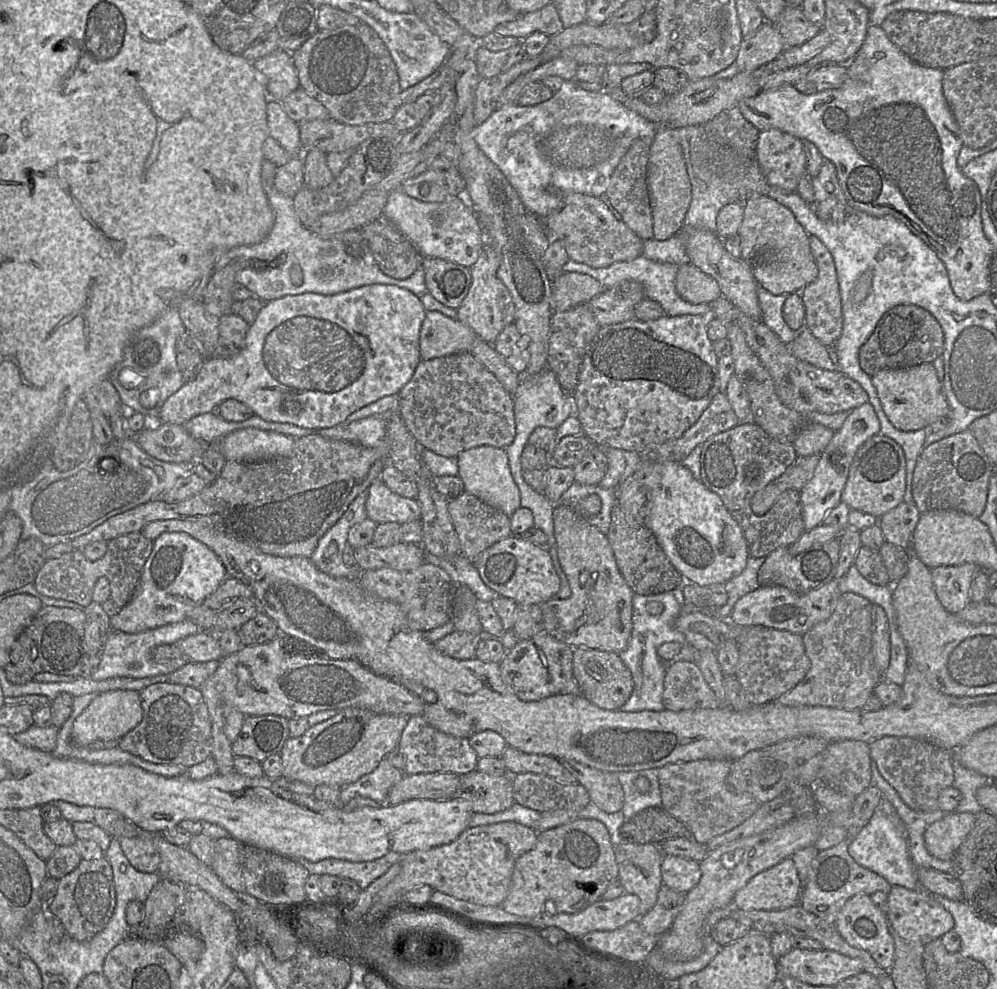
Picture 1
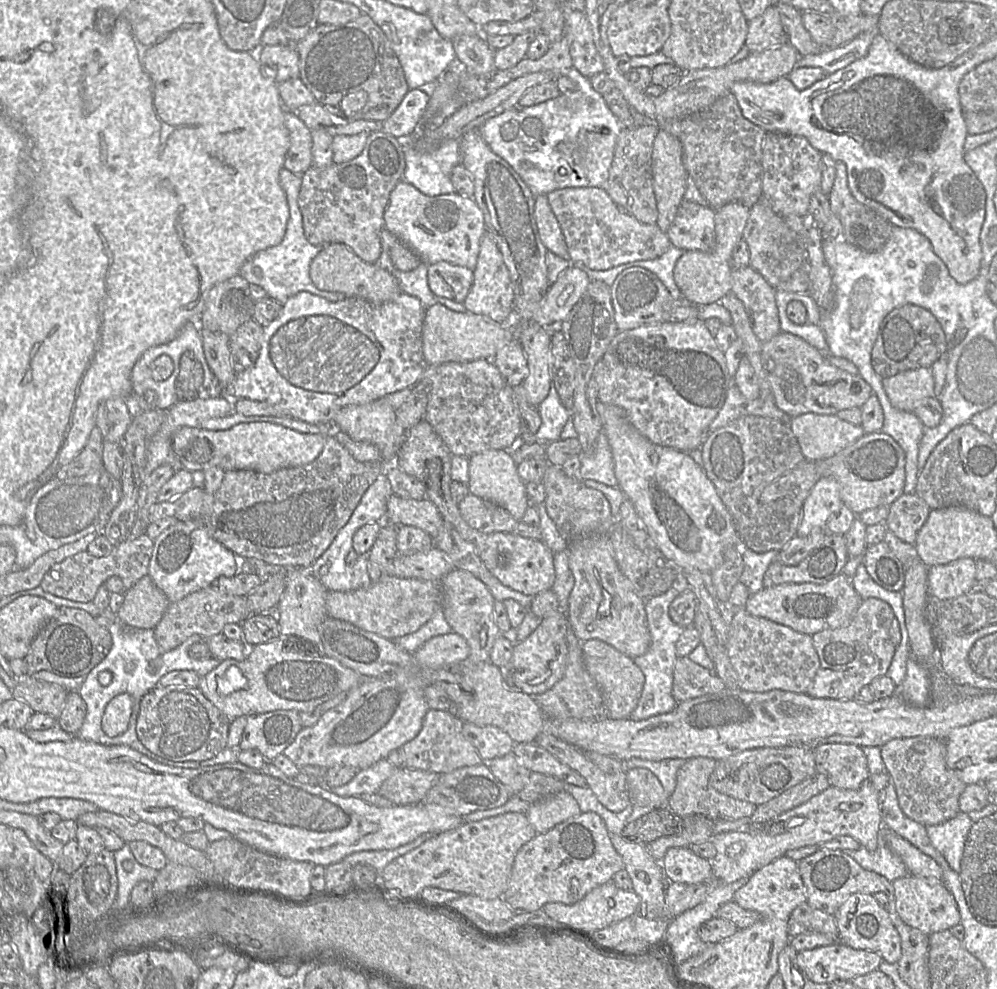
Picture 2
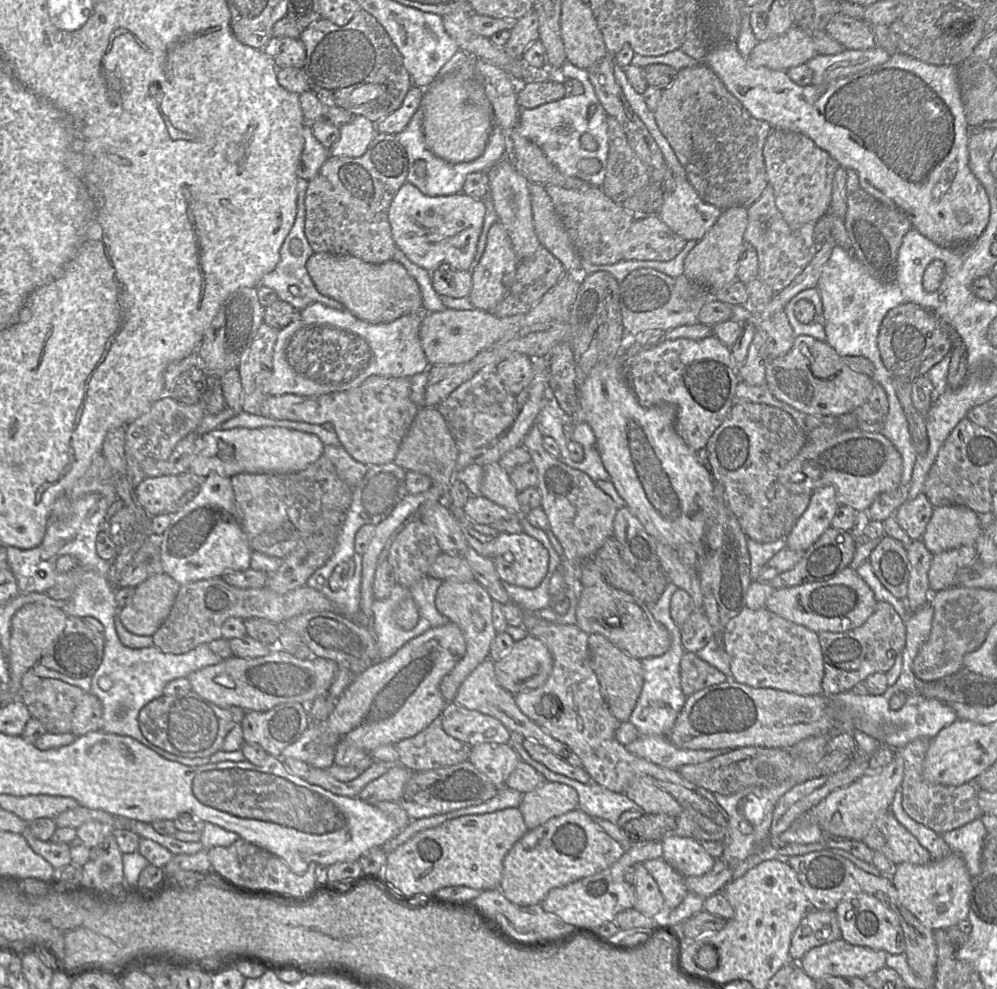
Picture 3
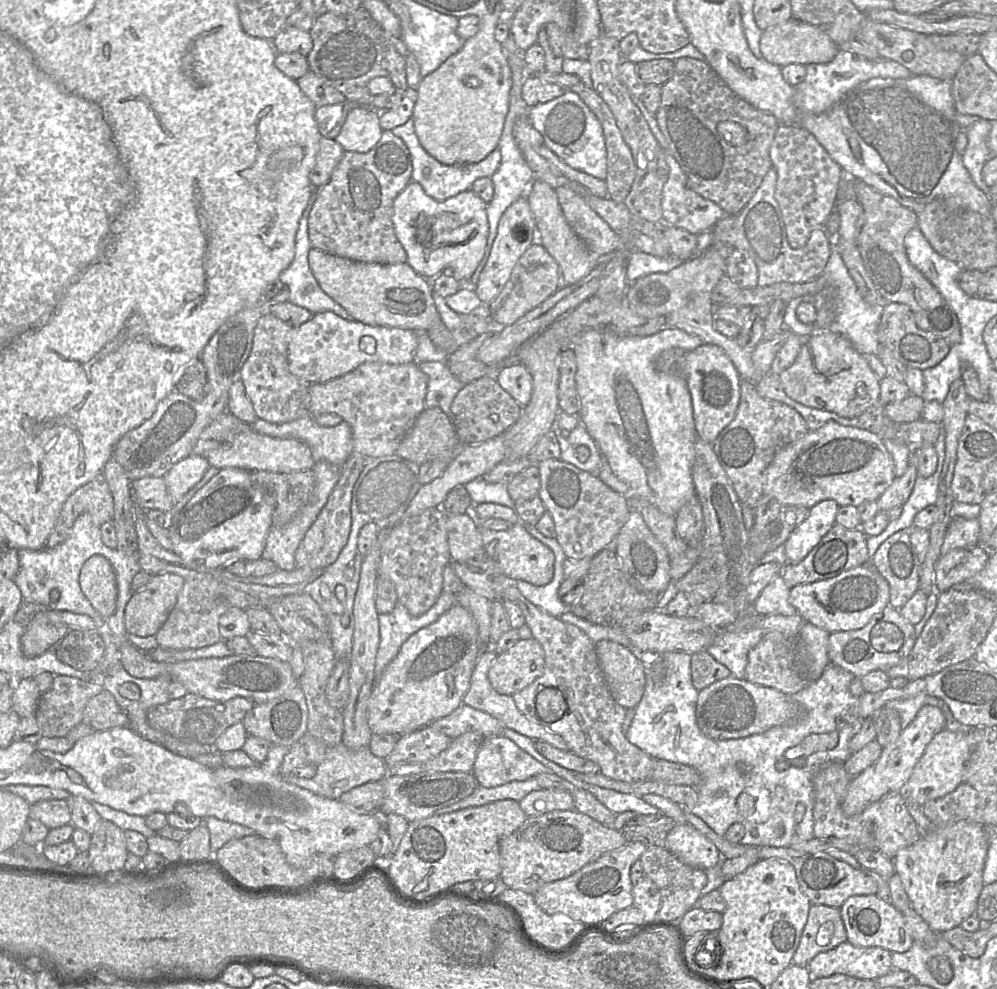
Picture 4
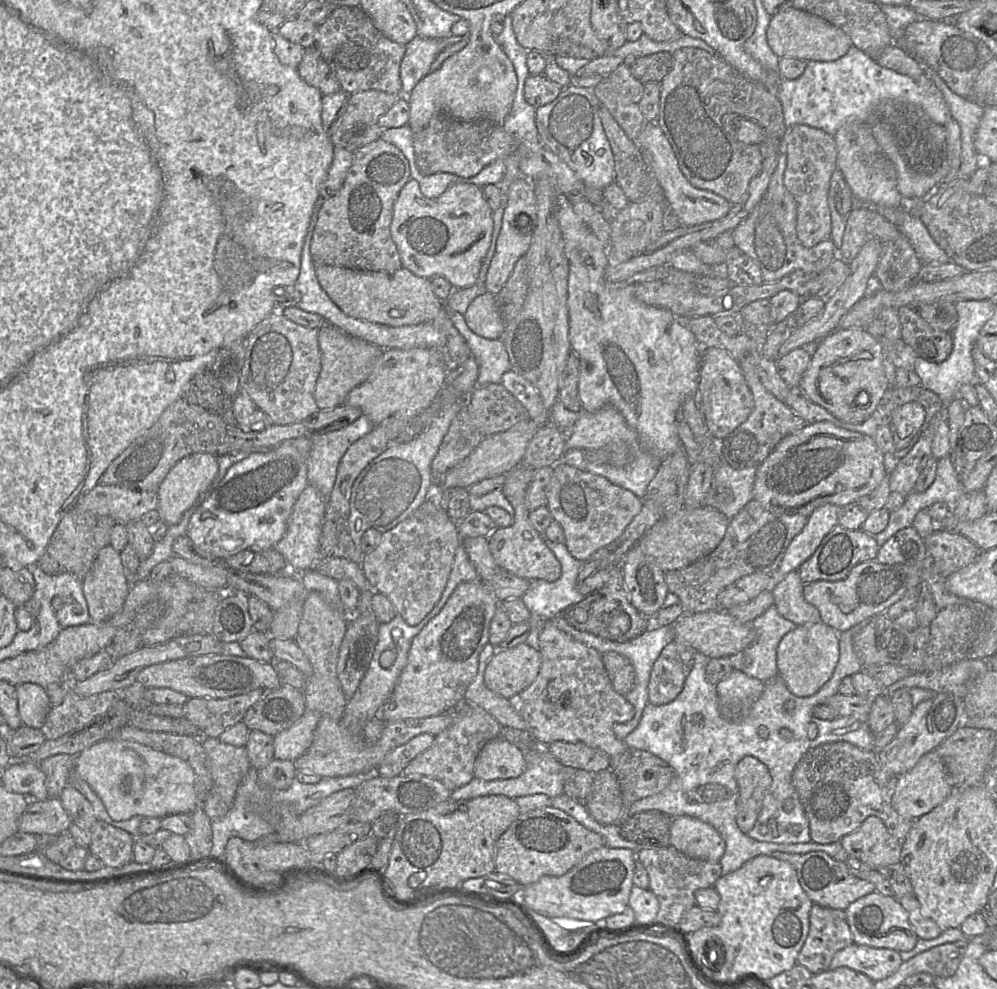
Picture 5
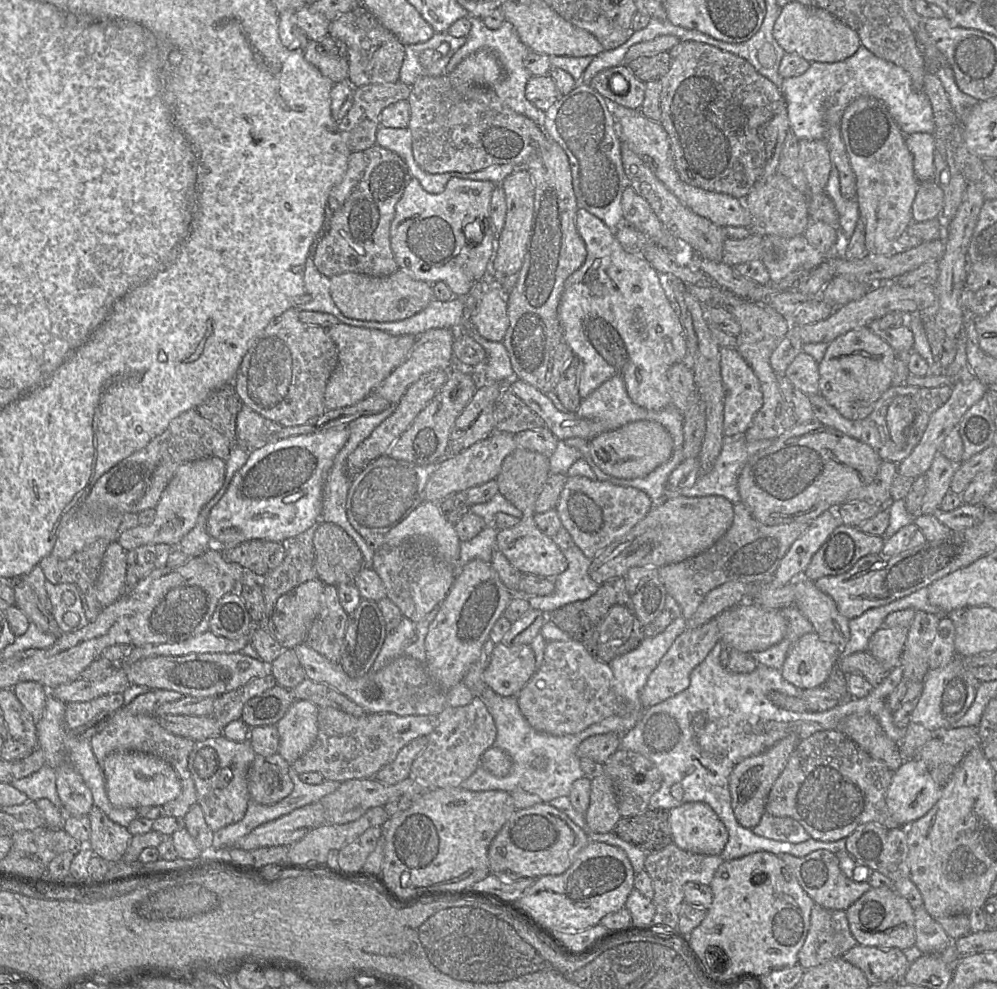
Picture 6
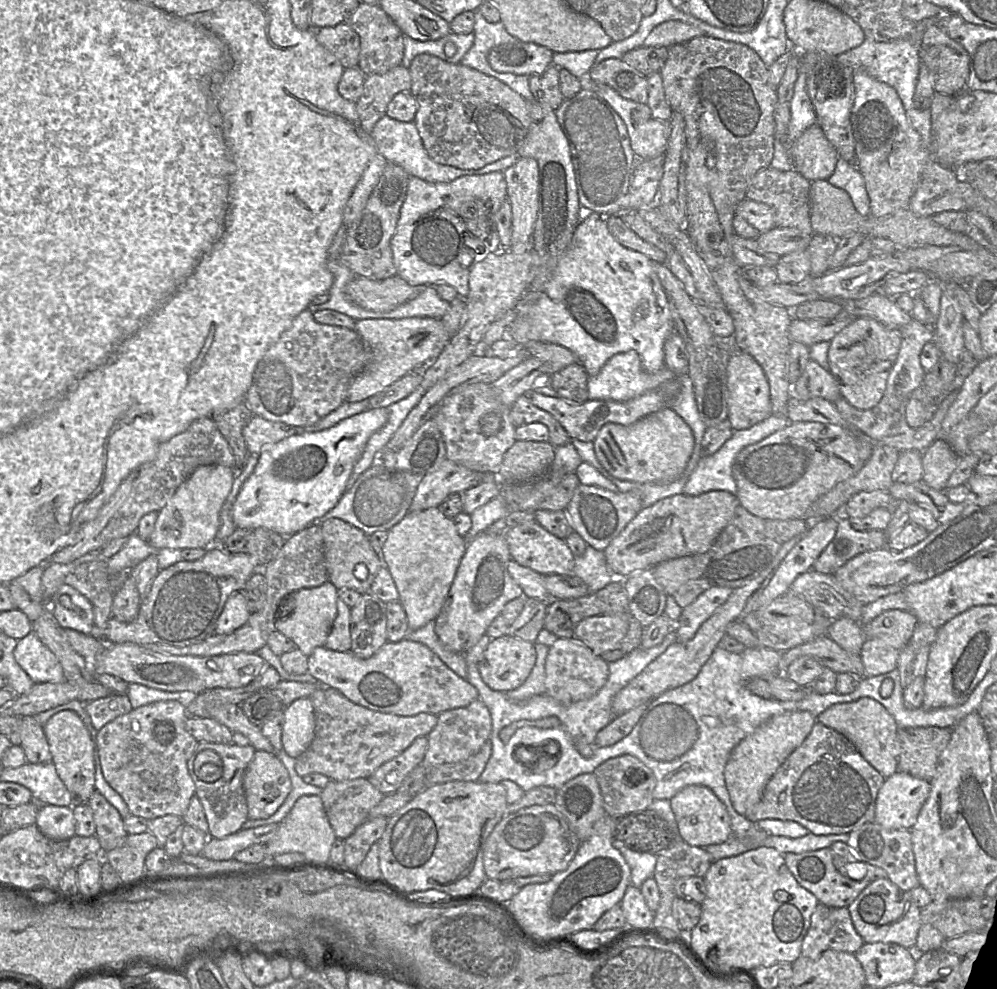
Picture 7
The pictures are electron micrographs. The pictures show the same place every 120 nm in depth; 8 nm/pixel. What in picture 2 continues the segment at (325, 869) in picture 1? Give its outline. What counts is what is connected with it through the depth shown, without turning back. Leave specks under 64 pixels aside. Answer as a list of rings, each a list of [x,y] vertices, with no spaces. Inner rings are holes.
[[[425,833],[413,840],[412,842],[403,846],[390,850],[375,850],[375,851],[360,851],[354,852],[346,856],[342,861],[349,866],[354,867],[358,864],[369,865],[373,867],[378,874],[381,874],[384,868],[394,859],[405,855],[406,853],[416,849],[422,843],[427,841],[433,835],[432,833]]]

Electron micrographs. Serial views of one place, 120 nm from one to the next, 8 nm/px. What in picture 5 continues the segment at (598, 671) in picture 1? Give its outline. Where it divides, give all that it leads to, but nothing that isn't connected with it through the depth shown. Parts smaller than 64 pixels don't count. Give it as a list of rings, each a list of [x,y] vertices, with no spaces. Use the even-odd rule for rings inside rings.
[[[608,651],[602,654],[602,662],[613,689],[620,695],[626,695],[635,684],[635,671],[628,658]]]

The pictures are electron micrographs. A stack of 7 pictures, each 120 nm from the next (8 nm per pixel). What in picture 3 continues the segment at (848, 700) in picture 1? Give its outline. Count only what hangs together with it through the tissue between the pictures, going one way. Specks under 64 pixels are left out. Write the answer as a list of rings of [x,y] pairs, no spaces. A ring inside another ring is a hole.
[[[877,601],[874,612],[861,626],[845,632],[821,632],[818,639],[824,662],[822,694],[834,696],[852,690],[871,674],[887,673],[905,649],[906,624],[891,604]]]

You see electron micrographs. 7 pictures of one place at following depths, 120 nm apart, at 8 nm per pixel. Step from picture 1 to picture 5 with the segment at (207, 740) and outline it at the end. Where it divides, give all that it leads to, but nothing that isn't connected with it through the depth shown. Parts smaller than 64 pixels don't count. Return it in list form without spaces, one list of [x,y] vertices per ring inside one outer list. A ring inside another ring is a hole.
[[[255,689],[225,699],[188,698],[184,703],[184,718],[192,723],[203,737],[218,738],[226,729],[242,721],[246,711],[264,694],[263,689]]]

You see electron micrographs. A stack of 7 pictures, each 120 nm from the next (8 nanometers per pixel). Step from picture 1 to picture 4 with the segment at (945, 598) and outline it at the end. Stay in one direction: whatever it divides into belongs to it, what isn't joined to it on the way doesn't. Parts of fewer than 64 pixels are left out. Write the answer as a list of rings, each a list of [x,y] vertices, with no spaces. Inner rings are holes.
[[[952,518],[946,531],[941,555],[959,548],[970,548],[980,544],[979,519]]]

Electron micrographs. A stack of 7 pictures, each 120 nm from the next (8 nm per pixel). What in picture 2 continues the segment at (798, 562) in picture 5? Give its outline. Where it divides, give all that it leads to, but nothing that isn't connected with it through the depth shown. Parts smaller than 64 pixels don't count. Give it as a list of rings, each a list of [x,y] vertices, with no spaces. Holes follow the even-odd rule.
[[[833,477],[820,478],[803,503],[796,536],[804,537],[815,529],[825,528],[842,504],[838,481]]]

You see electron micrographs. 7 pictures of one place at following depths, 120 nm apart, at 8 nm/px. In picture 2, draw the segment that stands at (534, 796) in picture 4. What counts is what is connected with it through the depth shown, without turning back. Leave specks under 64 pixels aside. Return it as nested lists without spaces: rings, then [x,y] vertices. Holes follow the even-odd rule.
[[[559,792],[529,805],[526,817],[537,834],[544,834],[559,823],[581,813],[575,798]]]

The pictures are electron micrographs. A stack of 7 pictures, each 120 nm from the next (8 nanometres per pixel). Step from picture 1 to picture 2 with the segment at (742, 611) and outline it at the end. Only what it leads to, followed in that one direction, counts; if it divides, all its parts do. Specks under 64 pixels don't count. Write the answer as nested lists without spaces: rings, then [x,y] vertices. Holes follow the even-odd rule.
[[[840,573],[825,584],[782,584],[763,587],[749,597],[744,609],[753,616],[769,619],[812,636],[823,630],[846,627],[852,621],[862,601],[852,585],[852,579]]]

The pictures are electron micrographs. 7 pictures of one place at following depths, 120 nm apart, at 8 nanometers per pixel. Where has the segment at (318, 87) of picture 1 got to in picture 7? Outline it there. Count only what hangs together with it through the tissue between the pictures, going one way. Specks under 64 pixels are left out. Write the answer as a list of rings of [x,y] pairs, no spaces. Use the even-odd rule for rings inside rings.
[[[359,5],[347,16],[346,22],[359,35],[360,53],[357,66],[365,75],[384,74],[402,63],[404,34],[379,5]]]

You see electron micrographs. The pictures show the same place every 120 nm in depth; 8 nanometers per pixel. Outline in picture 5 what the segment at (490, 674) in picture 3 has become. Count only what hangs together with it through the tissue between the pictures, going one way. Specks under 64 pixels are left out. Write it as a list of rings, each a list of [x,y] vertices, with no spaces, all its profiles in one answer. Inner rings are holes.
[[[487,643],[480,652],[477,673],[465,691],[464,701],[489,713],[503,728],[527,731],[525,721],[514,710],[509,699],[492,692],[484,683],[487,663],[496,650],[495,646]]]

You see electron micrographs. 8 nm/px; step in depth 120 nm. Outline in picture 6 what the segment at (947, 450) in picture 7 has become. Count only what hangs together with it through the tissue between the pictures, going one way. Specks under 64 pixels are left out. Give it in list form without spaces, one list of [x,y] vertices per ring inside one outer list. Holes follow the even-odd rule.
[[[940,452],[935,456],[930,468],[925,473],[927,489],[919,513],[933,514],[939,508],[942,499],[950,490],[956,466]]]

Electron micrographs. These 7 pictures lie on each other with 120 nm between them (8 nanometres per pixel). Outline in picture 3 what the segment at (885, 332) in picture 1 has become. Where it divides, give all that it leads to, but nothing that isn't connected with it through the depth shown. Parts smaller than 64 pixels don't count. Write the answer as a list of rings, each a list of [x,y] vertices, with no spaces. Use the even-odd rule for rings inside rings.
[[[903,303],[889,310],[878,335],[878,348],[885,368],[896,379],[915,380],[926,375],[952,350],[944,324],[932,312],[915,303]]]

